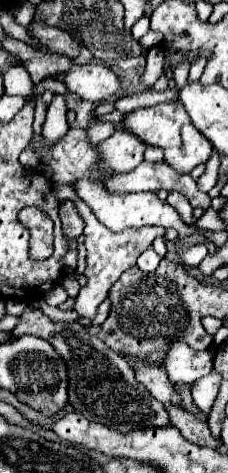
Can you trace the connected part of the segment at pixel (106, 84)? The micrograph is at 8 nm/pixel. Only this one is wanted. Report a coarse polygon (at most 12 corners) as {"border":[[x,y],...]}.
{"border":[[72,64],[68,90],[84,100],[104,100],[120,90],[102,64]]}

